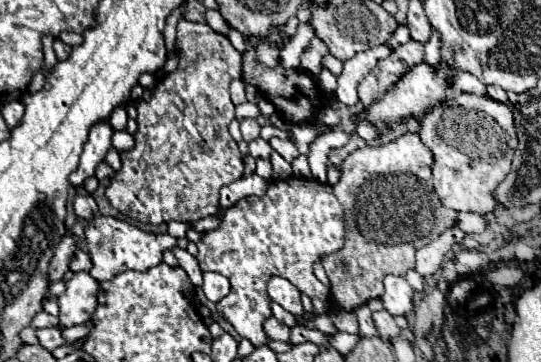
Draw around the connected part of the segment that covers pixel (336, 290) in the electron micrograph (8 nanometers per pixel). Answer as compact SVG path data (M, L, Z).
M406 133L400 139L386 145L358 149L344 159L340 167L340 181L332 185L332 191L344 209L346 241L340 251L322 259L322 265L330 279L330 301L334 307L344 311L354 311L366 301L380 297L382 279L386 273L406 275L406 271L414 267L416 249L428 245L444 229L454 225L456 211L440 205L434 193L430 163L432 163L430 149L420 141L416 133Z

